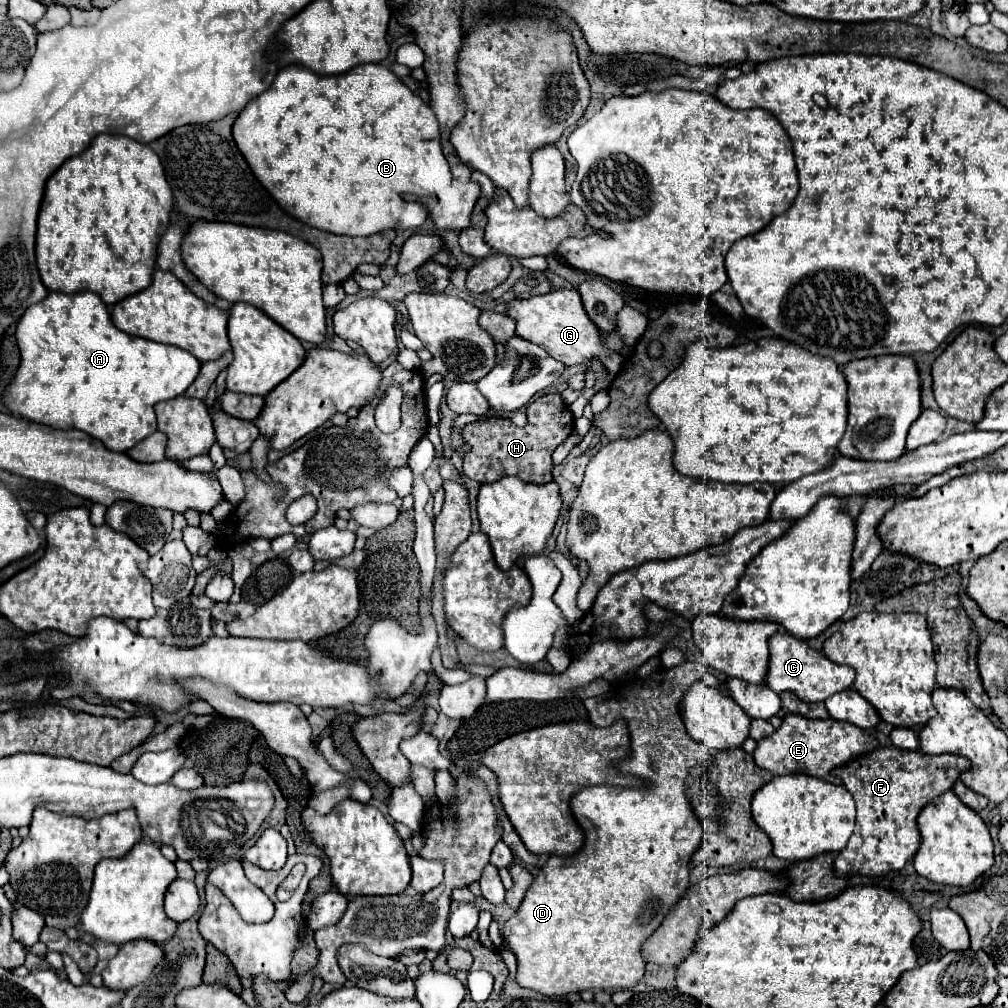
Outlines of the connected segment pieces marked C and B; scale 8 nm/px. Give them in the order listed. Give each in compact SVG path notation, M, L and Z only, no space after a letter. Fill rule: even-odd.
M785 630L775 632L769 638L769 670L765 676L765 684L781 694L785 690L795 692L803 702L825 702L829 696L849 688L855 680L855 670L851 666L833 664L821 650L811 648L807 642L797 642L791 634L785 634Z
M301 64L283 66L269 90L241 110L233 138L255 178L287 214L331 234L371 236L387 228L417 228L425 222L427 208L405 202L403 194L429 196L451 184L433 110L383 64L361 64L337 76L319 76Z

